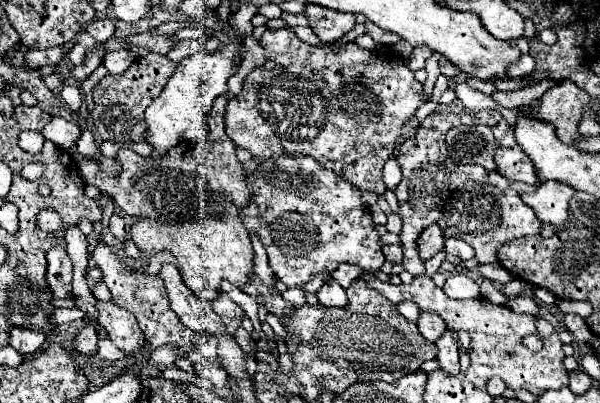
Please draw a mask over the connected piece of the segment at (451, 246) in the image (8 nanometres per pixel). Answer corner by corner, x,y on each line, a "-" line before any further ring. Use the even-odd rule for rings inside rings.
451,237
451,239
445,239
445,251
449,253
449,255
455,255
455,257
459,257
459,259
473,259
475,257
475,251
473,251
473,247
469,245
469,243
465,243
465,241
461,241
461,239
457,239
457,237

